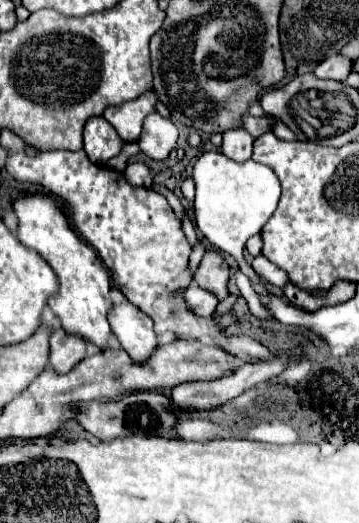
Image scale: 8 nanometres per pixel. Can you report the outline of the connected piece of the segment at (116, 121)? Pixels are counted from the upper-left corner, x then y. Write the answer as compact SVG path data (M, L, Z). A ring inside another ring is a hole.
M147 90L135 100L105 108L103 118L119 132L119 136L125 142L137 142L143 130L143 120L145 116L155 112L155 104L157 104L157 94L153 90Z

